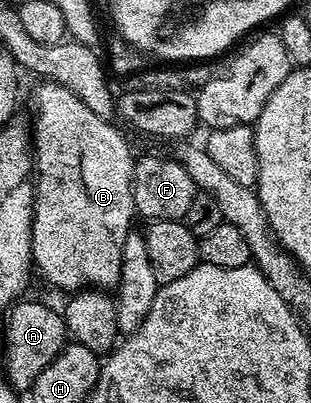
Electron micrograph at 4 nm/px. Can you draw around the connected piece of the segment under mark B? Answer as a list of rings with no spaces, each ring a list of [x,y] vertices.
[[[44,80],[39,83],[35,89],[35,125],[33,124],[33,204],[31,207],[31,260],[34,268],[43,272],[43,277],[51,285],[56,285],[59,289],[69,289],[68,291],[86,290],[90,287],[92,290],[111,291],[119,284],[119,276],[121,275],[121,259],[122,259],[122,245],[125,243],[126,236],[133,229],[131,220],[136,220],[137,214],[135,211],[135,200],[133,199],[133,191],[131,190],[131,182],[135,180],[135,163],[136,158],[131,157],[131,149],[127,146],[127,141],[118,133],[117,130],[111,126],[112,122],[106,117],[98,117],[93,115],[93,111],[89,111],[89,107],[85,107],[85,103],[81,103],[81,99],[77,99],[77,95],[73,95],[73,91],[69,91],[65,87],[61,87],[55,81]]]

